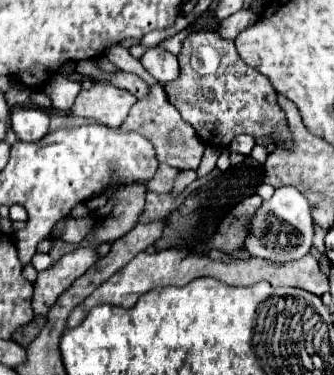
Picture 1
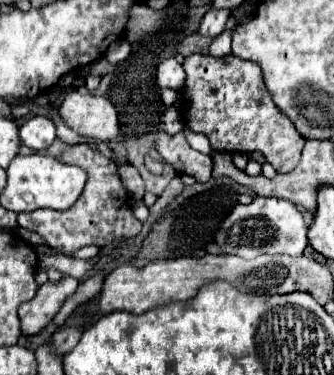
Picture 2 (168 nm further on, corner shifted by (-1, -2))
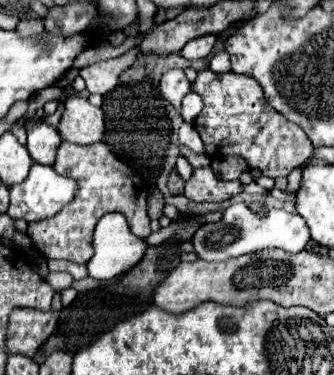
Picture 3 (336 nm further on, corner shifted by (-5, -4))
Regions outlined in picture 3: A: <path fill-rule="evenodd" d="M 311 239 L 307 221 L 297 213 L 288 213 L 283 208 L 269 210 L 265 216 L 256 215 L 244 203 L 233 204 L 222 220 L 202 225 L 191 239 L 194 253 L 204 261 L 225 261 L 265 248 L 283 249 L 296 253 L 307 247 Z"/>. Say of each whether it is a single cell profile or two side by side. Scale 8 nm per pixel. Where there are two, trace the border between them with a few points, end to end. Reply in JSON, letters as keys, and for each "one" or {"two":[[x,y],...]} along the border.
{"A":"one"}

